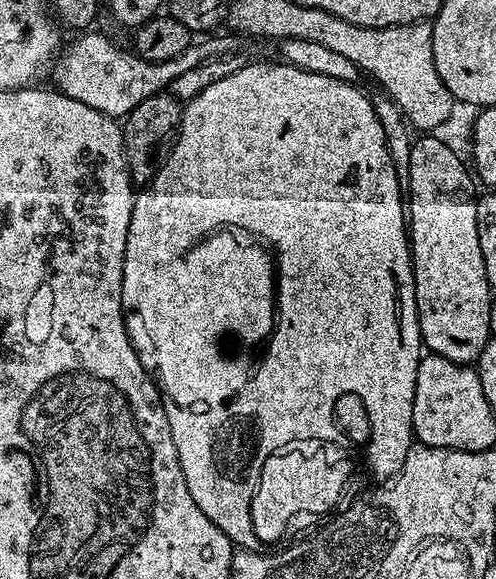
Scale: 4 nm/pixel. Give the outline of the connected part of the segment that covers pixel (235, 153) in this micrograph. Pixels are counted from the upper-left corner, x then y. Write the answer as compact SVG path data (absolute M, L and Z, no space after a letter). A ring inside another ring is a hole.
M281 60L254 62L251 66L250 63L244 64L236 72L224 76L224 80L208 84L204 92L182 106L182 123L178 125L178 136L174 139L170 155L158 167L154 177L134 196L128 238L125 240L121 286L122 315L126 318L126 331L136 356L140 356L144 368L157 382L158 390L162 393L162 400L166 403L168 428L172 428L174 434L220 434L218 444L214 444L214 452L220 456L222 462L218 462L220 468L218 464L214 466L214 484L194 484L192 500L196 500L200 512L218 512L210 514L208 520L216 524L220 516L224 536L228 536L228 540L236 548L242 540L238 540L240 536L228 510L228 502L224 496L224 478L252 476L258 482L250 510L242 516L248 520L248 524L252 524L254 537L259 543L272 544L280 541L287 534L293 520L300 519L303 514L311 517L333 509L334 492L343 493L339 486L334 490L334 476L344 472L348 460L355 457L348 455L346 448L337 442L340 438L344 440L346 436L334 434L334 426L330 426L330 402L334 402L338 394L362 394L366 406L370 406L372 436L368 440L368 446L374 457L375 472L386 478L382 480L392 480L398 475L404 468L404 456L408 456L410 447L416 442L412 404L416 396L416 372L424 357L424 347L416 308L414 264L408 237L408 214L404 209L404 186L398 181L396 168L392 168L392 156L388 156L384 128L380 128L374 103L369 97L365 98L358 88L353 82L332 80L332 76L320 76L317 72L304 72L304 68L296 68ZM221 226L235 226L238 230L247 230L248 233L263 238L274 249L278 272L274 272L274 262L270 259L269 252L258 246L237 242L230 234L214 234L211 238L206 238Z

